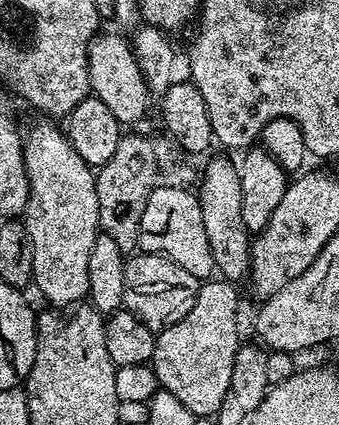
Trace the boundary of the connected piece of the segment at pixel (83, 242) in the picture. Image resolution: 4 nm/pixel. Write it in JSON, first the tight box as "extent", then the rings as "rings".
{"extent":[21,121,101,305],"rings":[[[39,121],[31,128],[26,128],[25,138],[23,141],[23,164],[27,170],[27,180],[29,181],[30,197],[27,199],[27,207],[21,216],[23,228],[29,233],[29,241],[33,249],[33,273],[31,278],[34,286],[39,286],[39,291],[51,303],[71,303],[70,305],[79,305],[87,299],[87,290],[89,289],[89,253],[93,250],[93,241],[101,234],[99,229],[99,210],[97,209],[97,185],[95,184],[96,172],[81,157],[77,157],[77,149],[67,140],[66,134],[54,127],[54,122]]]}

